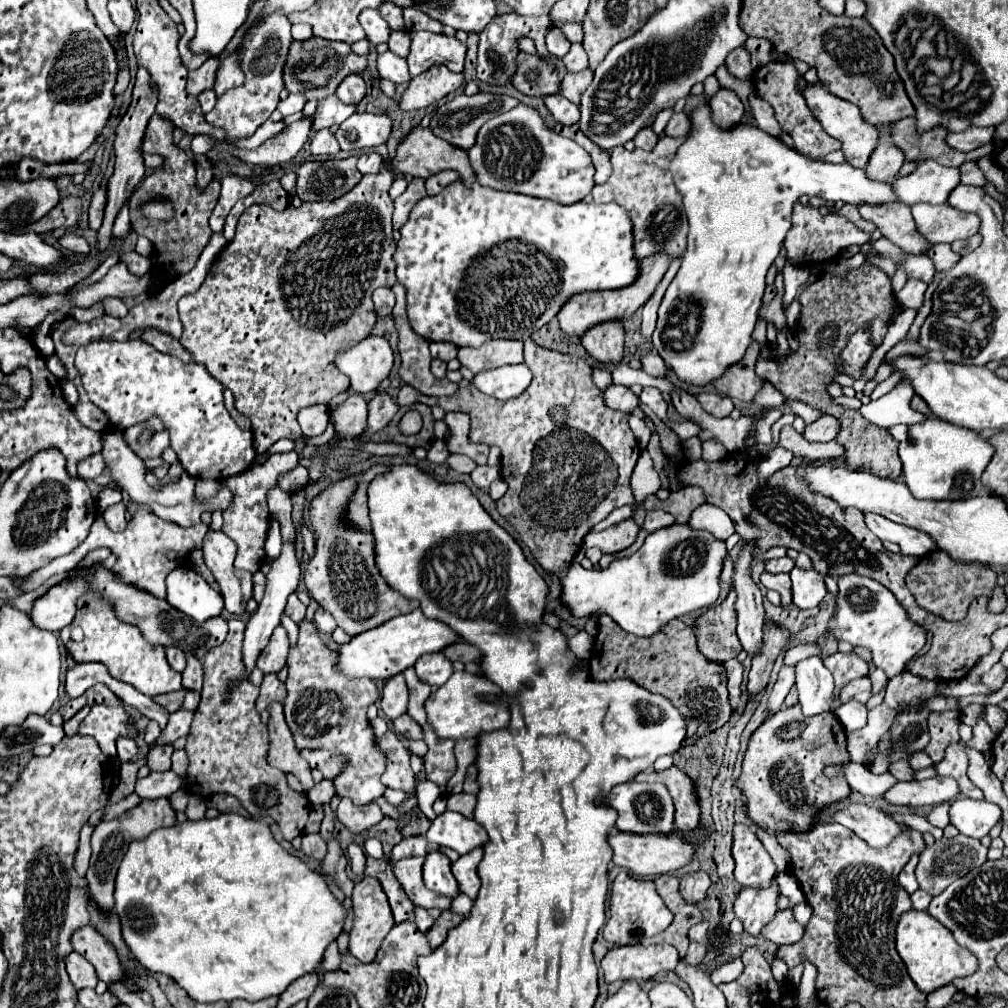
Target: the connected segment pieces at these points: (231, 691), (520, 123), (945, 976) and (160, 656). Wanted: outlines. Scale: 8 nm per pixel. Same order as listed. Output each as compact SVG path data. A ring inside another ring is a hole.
M229 619L227 639L209 649L203 659L205 681L201 689L201 703L195 711L193 725L187 735L185 753L189 757L187 789L197 795L231 793L249 811L251 817L269 815L279 827L283 837L297 837L305 829L309 815L309 799L287 785L285 773L267 763L269 735L255 709L259 687L245 681L245 665L241 661L245 623Z
M517 105L515 109L487 121L485 135L477 135L475 145L467 153L469 153L471 167L477 175L477 181L485 187L493 187L499 191L513 191L513 193L543 197L555 203L571 205L571 203L583 201L595 187L595 179L593 179L595 167L591 165L589 153L583 151L579 145L575 145L575 141L559 137L553 129L545 125L539 111L527 105Z
M915 909L905 911L897 923L895 943L897 943L897 953L903 959L909 977L913 977L913 983L923 993L931 993L933 989L951 983L955 977L965 977L975 973L977 967L975 955L969 949L959 947L951 931L947 931L947 927L943 927L927 911L915 911Z
M85 593L77 599L77 615L71 625L59 631L65 649L73 655L75 661L101 661L107 665L109 673L125 683L131 683L137 691L153 697L169 691L181 689L181 673L173 671L165 659L163 645L151 645L143 639L139 627L121 623L111 605L95 593Z

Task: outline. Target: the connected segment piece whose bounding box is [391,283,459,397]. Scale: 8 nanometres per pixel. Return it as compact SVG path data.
M395 283L391 287L391 291L397 297L393 317L395 317L395 327L399 331L399 353L401 353L399 375L401 375L401 379L425 395L435 395L435 397L453 395L459 389L459 385L449 383L447 379L435 379L429 371L429 363L431 363L429 341L419 337L417 333L413 333L413 329L409 327L409 321L405 315L405 289L403 289L403 285Z

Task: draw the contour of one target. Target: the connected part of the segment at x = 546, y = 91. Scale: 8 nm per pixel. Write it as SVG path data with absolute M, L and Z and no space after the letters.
M519 53L517 71L511 77L511 83L525 95L553 95L559 89L557 71L551 63L545 63L537 55Z

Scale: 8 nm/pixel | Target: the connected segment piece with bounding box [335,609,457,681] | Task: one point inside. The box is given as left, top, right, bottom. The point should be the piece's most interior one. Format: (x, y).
(380, 653)

